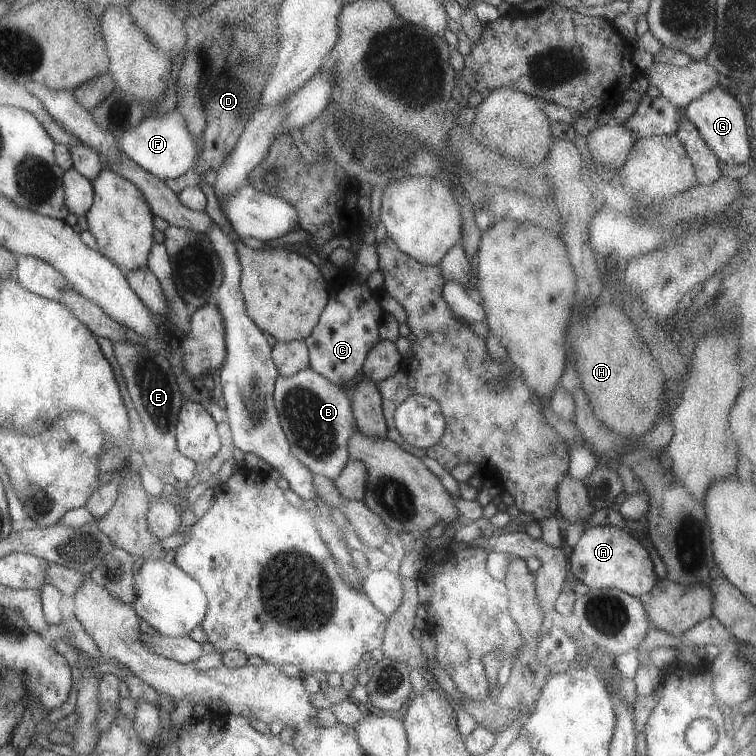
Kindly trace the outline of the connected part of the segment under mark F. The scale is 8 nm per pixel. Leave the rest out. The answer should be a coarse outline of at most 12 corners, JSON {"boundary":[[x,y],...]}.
{"boundary":[[176,111],[147,115],[119,145],[164,182],[186,174],[196,140]]}

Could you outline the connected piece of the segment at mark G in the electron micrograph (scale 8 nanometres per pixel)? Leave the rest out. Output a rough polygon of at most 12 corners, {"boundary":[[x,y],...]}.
{"boundary":[[724,84],[685,110],[725,167],[751,161],[751,131]]}

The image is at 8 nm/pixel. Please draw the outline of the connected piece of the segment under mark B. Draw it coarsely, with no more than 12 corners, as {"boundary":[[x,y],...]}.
{"boundary":[[306,368],[273,398],[292,455],[338,481],[357,430],[351,396]]}

